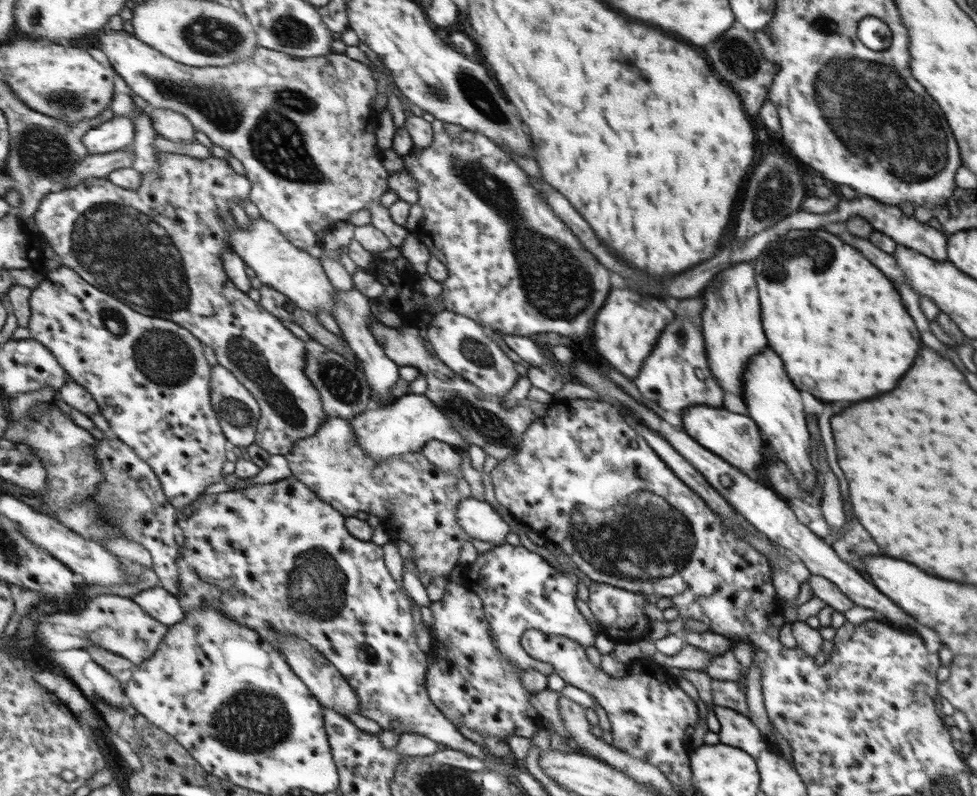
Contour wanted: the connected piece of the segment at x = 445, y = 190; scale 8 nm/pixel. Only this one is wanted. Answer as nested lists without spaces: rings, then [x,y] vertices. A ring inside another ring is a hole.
[[[434,119],[432,122],[435,140],[431,146],[421,148],[421,151],[414,149],[412,155],[406,155],[403,159],[405,168],[412,172],[414,181],[417,183],[420,199],[419,206],[423,208],[425,218],[424,227],[429,233],[436,248],[443,253],[443,262],[447,266],[449,278],[442,283],[443,303],[446,311],[460,313],[462,316],[471,317],[479,321],[488,331],[499,331],[504,334],[516,334],[517,336],[533,337],[537,332],[557,332],[561,336],[581,336],[591,328],[593,316],[599,314],[604,305],[605,296],[609,292],[609,274],[607,270],[595,262],[595,258],[585,252],[579,244],[579,240],[569,232],[569,228],[561,222],[561,219],[553,212],[553,207],[532,184],[531,178],[525,173],[519,164],[516,164],[509,154],[492,141],[488,136],[473,131],[463,130],[456,137],[451,137],[445,130],[445,121]],[[519,230],[525,230],[523,236],[515,236]]]

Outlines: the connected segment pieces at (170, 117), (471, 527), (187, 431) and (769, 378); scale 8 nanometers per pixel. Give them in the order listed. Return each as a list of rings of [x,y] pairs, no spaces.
[[[149,108],[149,115],[154,121],[156,132],[179,144],[193,142],[196,138],[196,128],[191,121],[179,112],[168,108]]]
[[[467,497],[458,504],[456,512],[459,525],[472,538],[493,542],[495,546],[499,546],[507,542],[505,536],[512,532],[512,525],[507,519],[499,516],[486,501]]]
[[[60,264],[55,271],[49,272],[34,289],[30,299],[30,308],[32,309],[31,321],[28,324],[30,337],[48,346],[57,357],[57,360],[60,361],[61,366],[71,375],[73,381],[81,384],[92,393],[93,398],[100,404],[100,410],[109,422],[114,434],[125,441],[131,448],[134,448],[143,460],[147,460],[152,465],[152,469],[160,477],[165,494],[177,509],[183,508],[186,504],[192,504],[193,501],[203,495],[203,492],[211,484],[217,484],[217,482],[223,480],[225,475],[224,466],[227,463],[228,453],[227,437],[220,425],[220,417],[217,416],[216,409],[212,403],[213,379],[211,379],[211,366],[209,366],[209,362],[205,358],[205,348],[203,348],[202,340],[199,340],[188,328],[177,324],[175,321],[146,316],[143,312],[136,312],[135,309],[125,305],[123,301],[117,300],[114,295],[110,295],[84,280],[79,273],[73,271],[73,268],[63,264]]]
[[[769,348],[752,356],[744,371],[743,384],[745,408],[755,420],[757,428],[764,433],[765,440],[769,441],[774,456],[791,469],[792,476],[803,485],[804,490],[811,491],[818,480],[814,473],[814,464],[809,460],[809,434],[805,428],[801,398],[795,386],[785,376],[779,356],[773,354]]]

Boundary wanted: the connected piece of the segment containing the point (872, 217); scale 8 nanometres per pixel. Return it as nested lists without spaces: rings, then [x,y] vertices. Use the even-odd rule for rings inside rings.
[[[863,195],[855,198],[853,206],[851,206],[849,200],[841,200],[839,206],[837,206],[837,220],[841,220],[841,222],[847,220],[851,216],[851,212],[865,218],[875,230],[883,232],[883,235],[891,238],[891,241],[895,242],[896,245],[907,247],[917,253],[923,253],[925,256],[931,257],[932,260],[947,262],[946,235],[938,232],[937,229],[927,225],[927,223],[920,223],[915,218],[903,216],[899,208],[885,206],[885,204],[877,202],[874,198],[867,198]]]

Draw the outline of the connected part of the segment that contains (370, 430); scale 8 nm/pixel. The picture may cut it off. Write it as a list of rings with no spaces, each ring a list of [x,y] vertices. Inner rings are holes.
[[[409,393],[396,399],[389,405],[370,405],[368,409],[352,420],[355,428],[356,439],[360,446],[375,460],[391,459],[395,455],[421,452],[430,440],[442,440],[459,448],[467,442],[461,433],[452,426],[447,413],[427,396],[426,393]]]

